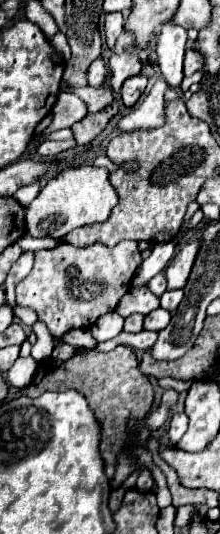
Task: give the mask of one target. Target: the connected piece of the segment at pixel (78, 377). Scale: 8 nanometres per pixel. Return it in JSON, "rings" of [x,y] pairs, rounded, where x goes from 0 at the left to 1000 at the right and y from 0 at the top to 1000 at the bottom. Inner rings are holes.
{"rings":[[[532,648],[477,663],[450,663],[432,655],[395,663],[350,663],[305,678],[241,674],[186,678],[150,704],[150,715],[95,730],[95,742],[150,745],[186,742],[214,730],[295,734],[323,727],[395,745],[405,764],[423,768],[450,790],[459,801],[450,846],[468,858],[468,884],[486,895],[505,895],[523,884],[523,850],[550,843],[550,828],[568,824],[568,790],[577,783],[650,783],[677,772],[695,757],[695,723],[668,712],[668,704],[641,700],[614,659],[577,648]]]}

